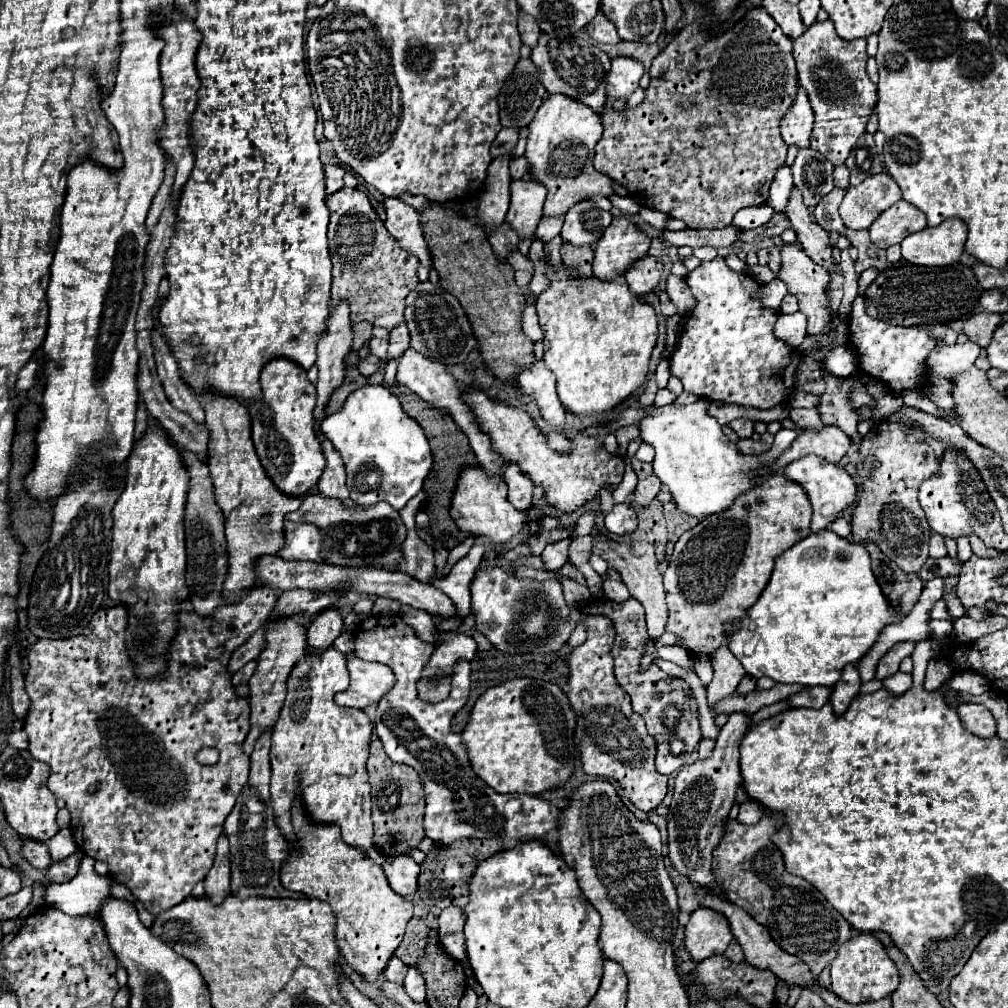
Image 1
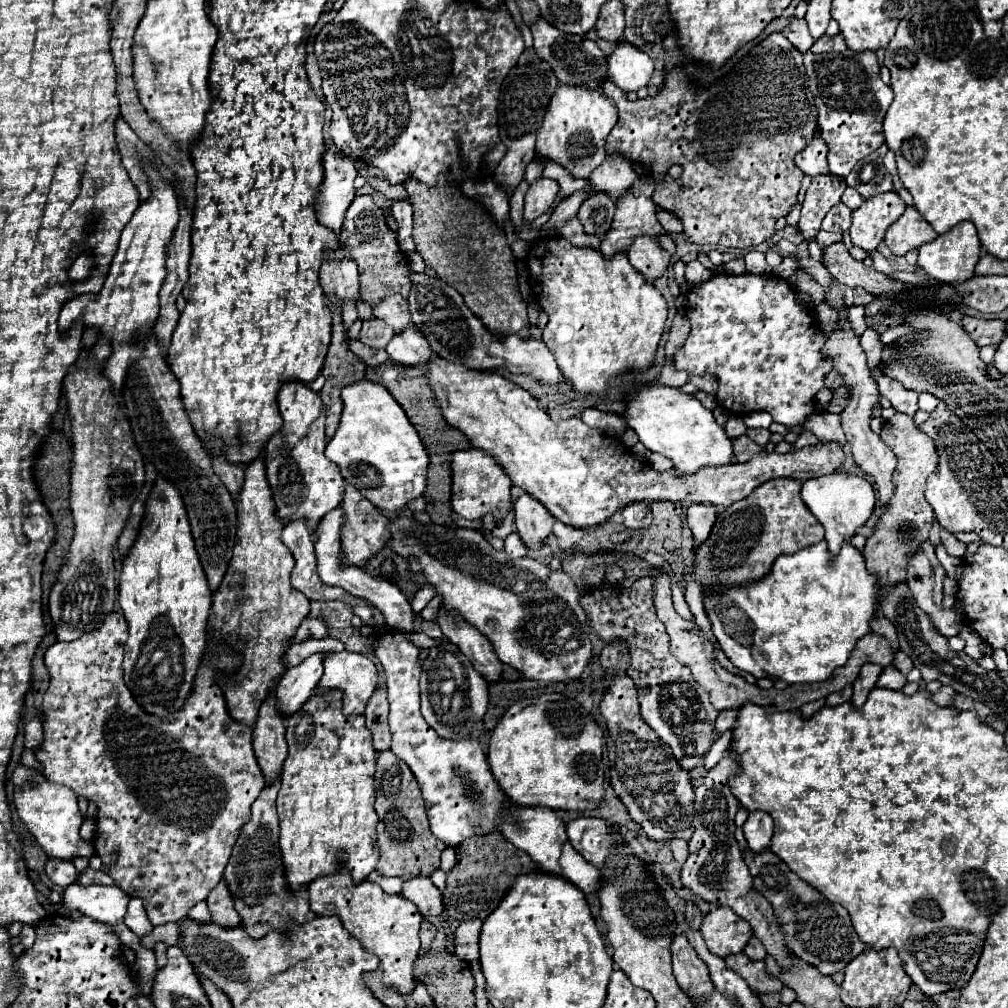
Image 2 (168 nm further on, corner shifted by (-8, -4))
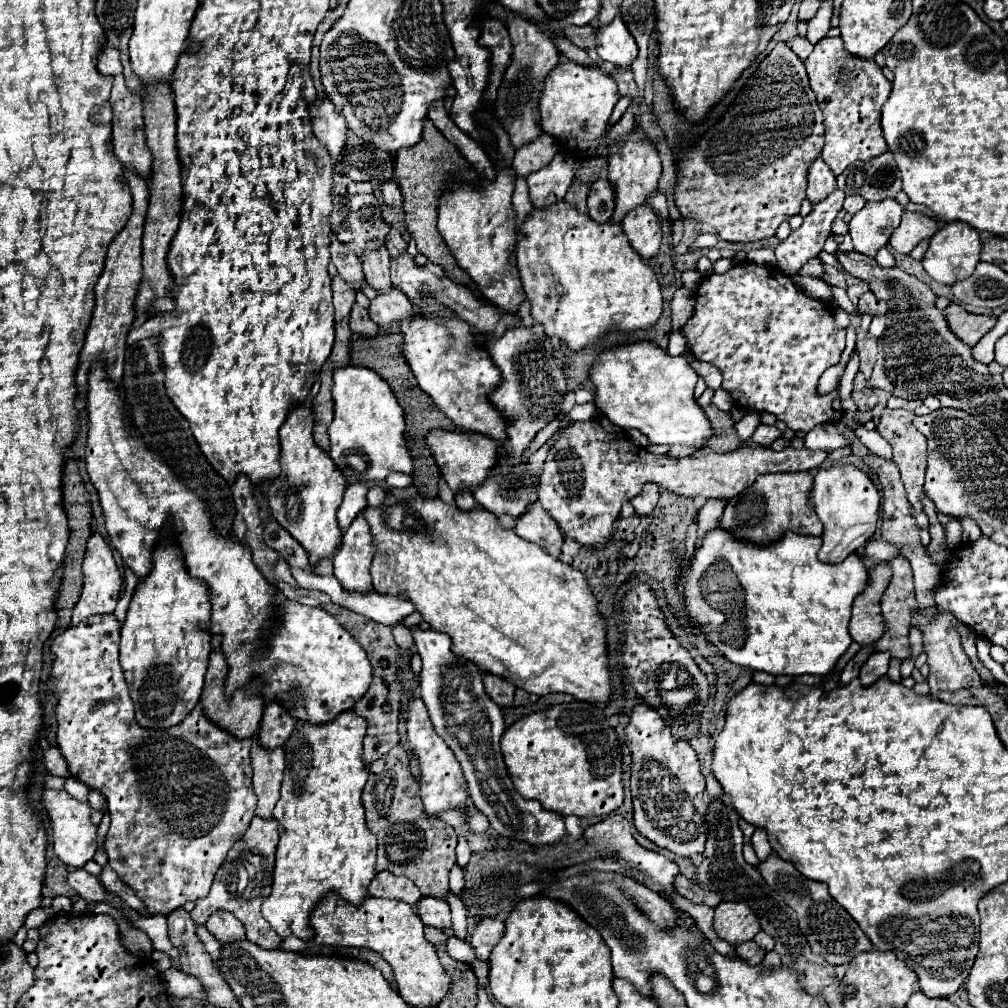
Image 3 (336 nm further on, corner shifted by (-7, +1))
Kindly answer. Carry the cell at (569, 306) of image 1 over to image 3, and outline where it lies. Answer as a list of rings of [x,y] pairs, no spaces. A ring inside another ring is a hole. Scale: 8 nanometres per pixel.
[[[562,200],[550,208],[534,208],[520,230],[518,270],[526,296],[532,302],[532,318],[542,322],[550,338],[558,338],[570,350],[580,352],[610,332],[630,334],[652,328],[662,314],[662,290],[656,274],[632,250],[620,224],[596,224],[590,216],[578,214]]]

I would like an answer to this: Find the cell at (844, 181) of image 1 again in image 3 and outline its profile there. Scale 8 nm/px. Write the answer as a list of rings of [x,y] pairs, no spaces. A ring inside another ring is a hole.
[[[852,194],[852,196],[846,196],[846,200],[844,200],[844,210],[850,212],[850,214],[856,214],[858,210],[862,210],[864,204],[866,204],[866,200],[862,200],[860,196]]]

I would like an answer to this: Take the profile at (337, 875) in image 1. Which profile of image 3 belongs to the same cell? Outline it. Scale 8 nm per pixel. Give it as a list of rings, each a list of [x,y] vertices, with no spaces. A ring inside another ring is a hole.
[[[328,892],[312,910],[312,928],[316,930],[314,942],[320,946],[358,946],[382,954],[394,970],[398,994],[410,1006],[438,1006],[450,988],[450,978],[446,976],[434,946],[424,938],[422,920],[414,908],[402,900],[366,896],[360,906],[354,906],[336,892]]]

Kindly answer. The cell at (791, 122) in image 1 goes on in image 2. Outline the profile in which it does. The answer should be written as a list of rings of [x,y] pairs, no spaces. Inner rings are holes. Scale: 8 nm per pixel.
[[[815,135],[815,141],[811,141],[811,147],[803,149],[803,153],[797,153],[795,165],[809,177],[827,175],[827,145],[821,141],[819,135]]]

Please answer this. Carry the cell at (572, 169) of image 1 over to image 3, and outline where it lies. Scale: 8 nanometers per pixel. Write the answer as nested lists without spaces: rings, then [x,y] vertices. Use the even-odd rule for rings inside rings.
[[[560,62],[546,78],[544,92],[540,96],[540,126],[542,132],[554,136],[566,150],[580,152],[582,158],[590,158],[600,148],[600,138],[608,128],[608,120],[614,104],[618,102],[616,80],[596,68],[580,66],[576,62]]]

